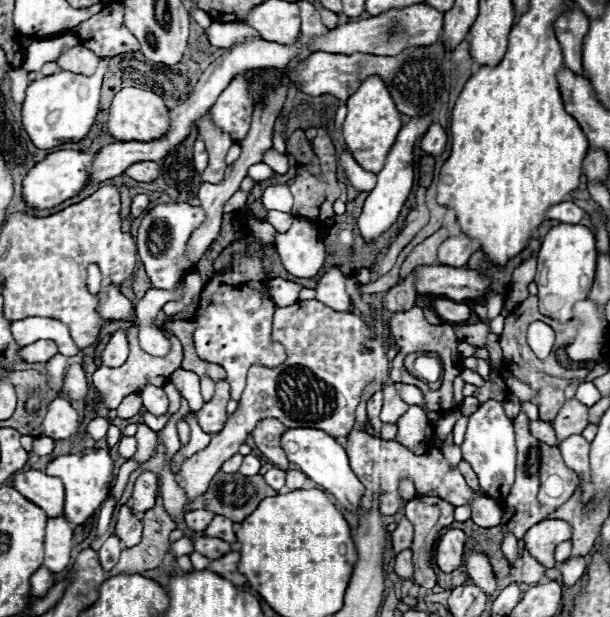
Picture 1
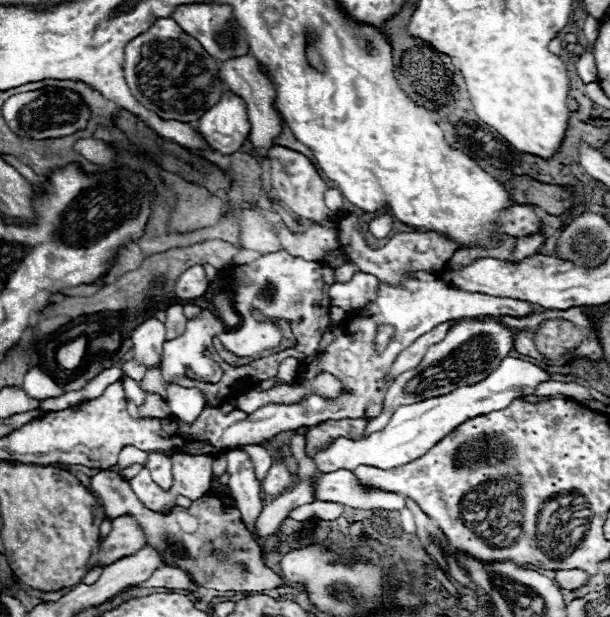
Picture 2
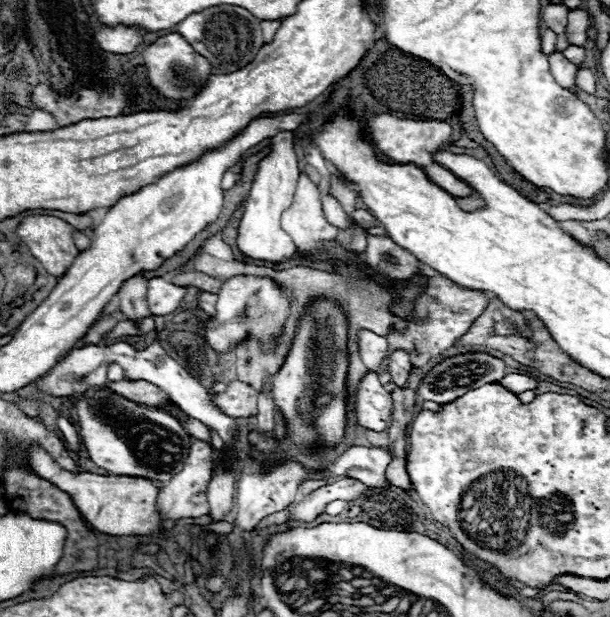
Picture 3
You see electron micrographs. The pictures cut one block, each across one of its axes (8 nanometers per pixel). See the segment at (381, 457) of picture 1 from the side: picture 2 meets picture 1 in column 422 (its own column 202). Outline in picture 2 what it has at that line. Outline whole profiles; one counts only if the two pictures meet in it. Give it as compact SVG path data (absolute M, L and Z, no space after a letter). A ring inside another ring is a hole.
M176 452L172 456L174 488L169 495L182 495L198 500L210 490L212 478L212 456L190 456Z

